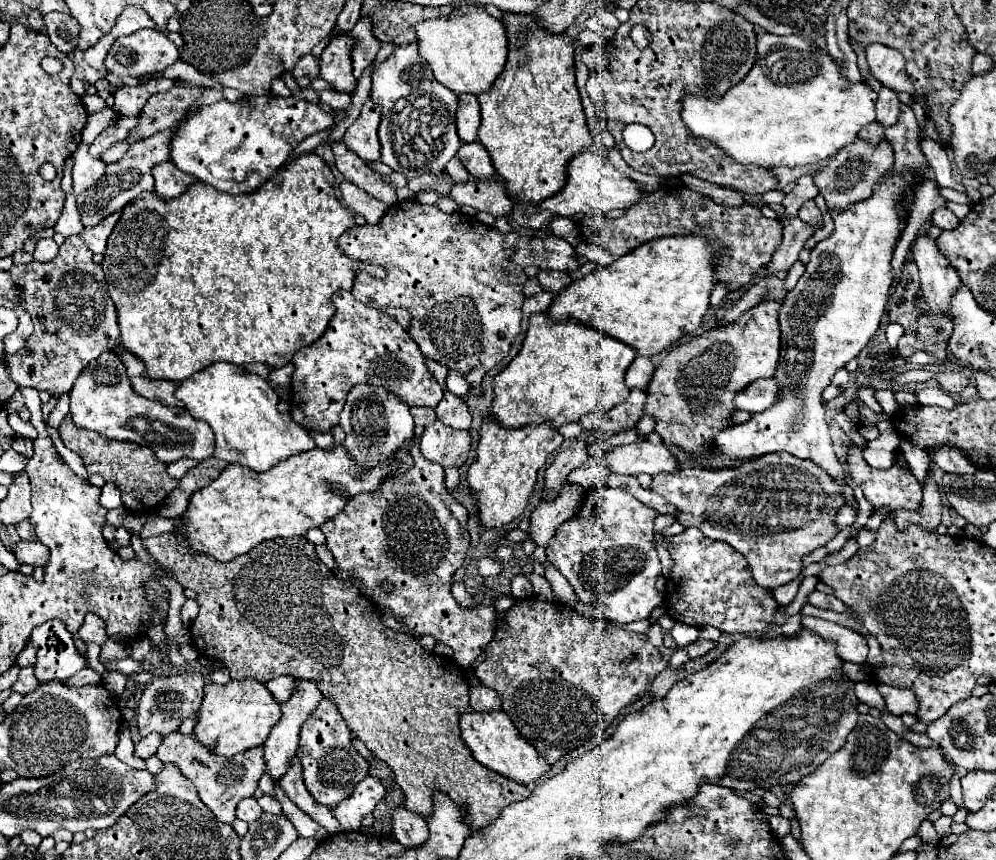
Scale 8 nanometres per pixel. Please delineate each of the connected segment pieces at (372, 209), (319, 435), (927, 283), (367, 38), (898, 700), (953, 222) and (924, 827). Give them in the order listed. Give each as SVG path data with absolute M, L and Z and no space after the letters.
M342 180L342 198L348 208L352 208L356 214L362 214L370 224L380 222L380 218L388 208L384 202L376 200L350 180Z
M312 432L310 436L314 438L316 446L322 446L324 450L332 450L336 446L336 442L334 442L334 438L332 438L330 432Z
M928 236L916 238L912 256L920 268L920 286L928 306L932 312L948 316L952 320L952 294L956 294L956 290L962 286L956 270L948 264L948 260L940 254L936 242Z
M360 18L358 24L350 32L350 36L354 38L354 46L350 52L354 78L360 78L362 70L374 62L374 58L380 50L380 42L374 38L372 28L368 28L368 24L370 24L368 18Z
M876 684L878 686L878 692L882 694L882 698L886 700L886 708L896 714L896 716L902 716L902 714L916 714L916 708L918 708L918 700L914 698L912 690L902 690L902 688L894 688L894 686L884 686L884 684Z
M938 208L938 210L934 210L934 214L932 214L932 224L938 226L940 230L952 230L952 228L956 228L956 226L960 224L960 220L954 216L952 210L948 210L948 208Z
M924 820L922 824L920 824L920 832L918 832L918 836L922 838L922 844L938 844L938 834L936 834L936 830L934 830L934 826L928 822L928 820Z

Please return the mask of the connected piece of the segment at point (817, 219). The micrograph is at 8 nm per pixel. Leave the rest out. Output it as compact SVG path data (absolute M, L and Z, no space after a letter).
M808 200L808 202L800 208L800 214L798 214L798 216L802 218L802 222L810 224L814 230L822 228L822 224L824 224L822 212L818 210L818 206L816 206L816 202L814 202L814 200Z

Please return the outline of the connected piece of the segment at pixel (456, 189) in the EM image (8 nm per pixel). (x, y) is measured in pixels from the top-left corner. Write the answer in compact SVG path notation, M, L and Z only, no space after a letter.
M468 180L454 184L450 196L459 206L466 204L492 216L506 216L512 212L512 200L502 182L498 184L496 180Z

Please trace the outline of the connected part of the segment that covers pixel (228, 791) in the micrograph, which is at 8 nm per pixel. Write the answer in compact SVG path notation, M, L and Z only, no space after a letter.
M172 732L168 734L156 756L166 764L174 764L198 790L200 800L214 812L214 816L224 822L224 824L232 824L236 820L236 806L240 800L250 798L254 794L254 790L258 788L258 780L262 778L264 770L266 770L266 762L264 762L264 748L254 748L254 750L246 750L240 754L234 754L232 758L220 758L216 754L212 754L208 748L204 748L192 734L190 736L182 736L180 732Z

